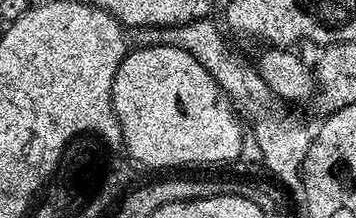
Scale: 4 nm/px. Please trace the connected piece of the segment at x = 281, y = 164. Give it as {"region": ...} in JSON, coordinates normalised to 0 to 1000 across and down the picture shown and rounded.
{"region":[[[593,87],[542,92],[525,110],[475,124],[458,142],[458,179],[497,216],[517,220],[576,317],[632,422],[632,440],[683,509],[691,505],[708,541],[713,642],[744,761],[815,872],[843,927],[854,913],[854,821],[848,803],[857,716],[874,661],[874,619],[837,564],[803,532],[778,550],[767,523],[764,417],[739,376],[719,317],[691,321],[688,303],[652,257],[621,147]]]}

